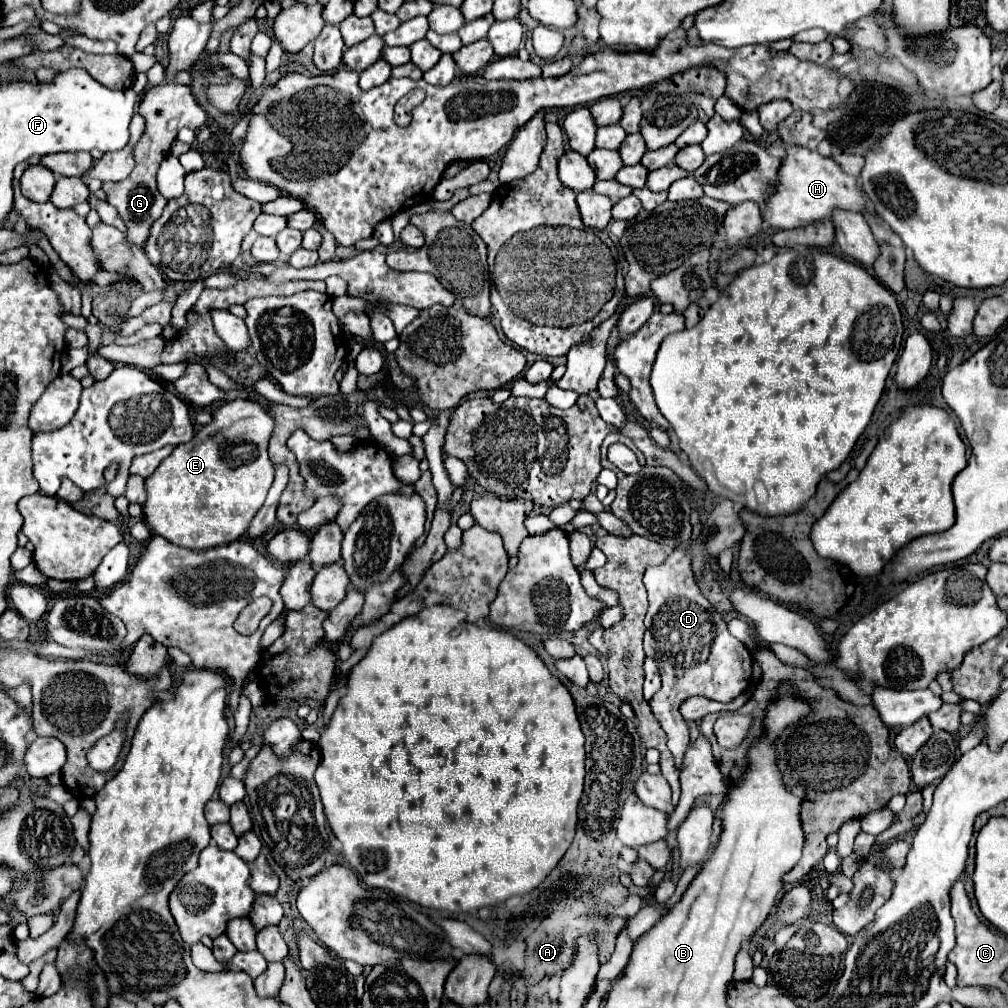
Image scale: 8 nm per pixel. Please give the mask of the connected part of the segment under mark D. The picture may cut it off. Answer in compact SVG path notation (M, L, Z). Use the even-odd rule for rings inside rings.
M685 543L673 549L661 565L649 567L643 583L649 593L649 611L645 615L645 653L647 657L657 659L663 679L663 687L653 695L649 705L669 737L667 747L671 749L677 767L681 767L683 753L689 745L689 729L679 715L679 705L693 695L729 703L745 693L751 685L753 655L727 631L721 613L717 613L701 595L693 581Z

